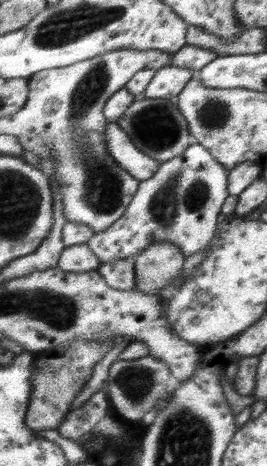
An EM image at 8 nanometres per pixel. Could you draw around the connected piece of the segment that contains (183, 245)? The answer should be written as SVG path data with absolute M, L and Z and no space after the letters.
M195 142L175 159L169 159L161 164L149 179L140 181L121 219L105 231L94 232L94 237L86 243L87 247L96 254L100 263L109 263L128 257L136 259L148 245L162 241L176 245L185 257L189 257L208 247L214 239L217 217L219 217L223 202L228 197L228 169L214 159L206 147Z

